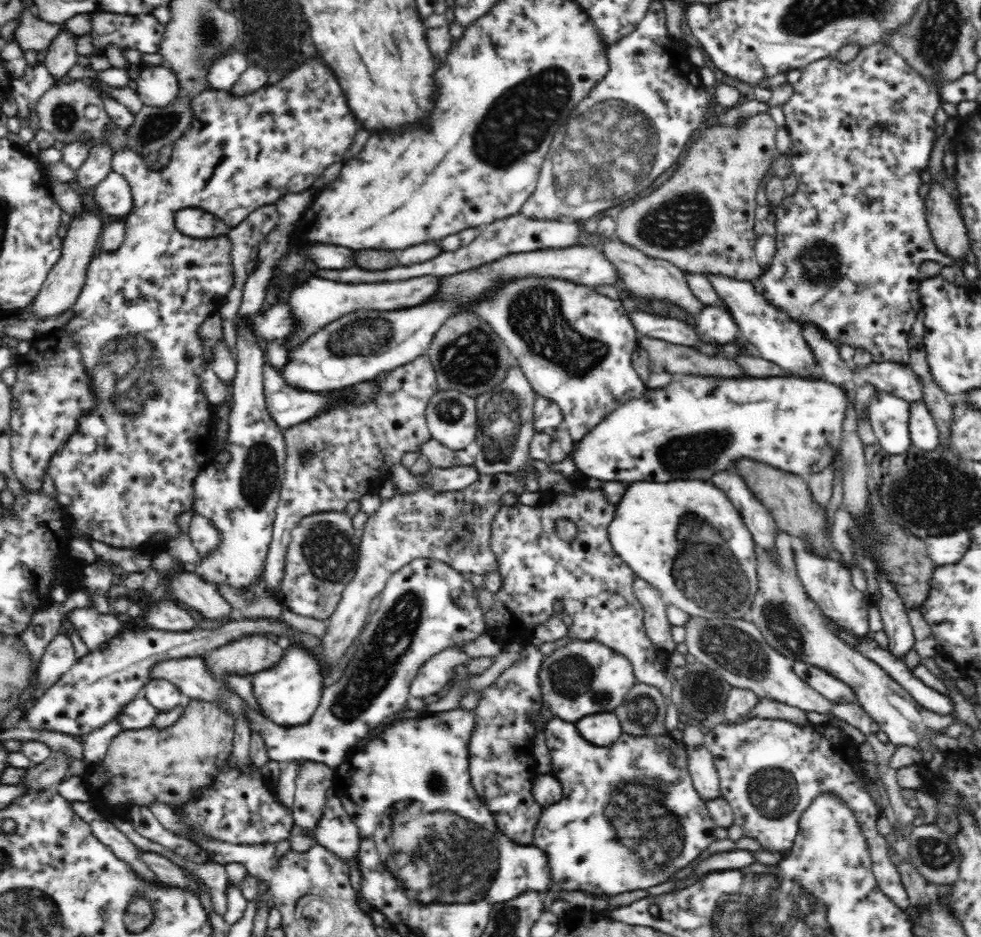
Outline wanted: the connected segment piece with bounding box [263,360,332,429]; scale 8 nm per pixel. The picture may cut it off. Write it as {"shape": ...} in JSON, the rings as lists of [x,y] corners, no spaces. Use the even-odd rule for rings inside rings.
{"shape":[[[267,360],[263,368],[263,386],[266,406],[272,420],[283,429],[310,419],[332,402],[332,399],[323,394],[290,387]]]}

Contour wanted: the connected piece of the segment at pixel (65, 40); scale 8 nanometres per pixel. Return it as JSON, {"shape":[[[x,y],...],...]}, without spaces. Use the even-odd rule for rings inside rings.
{"shape":[[[63,25],[60,32],[52,38],[50,46],[46,48],[44,65],[53,76],[54,83],[61,83],[60,80],[70,72],[70,68],[77,64],[79,54],[76,53],[76,40],[78,36],[65,30]]]}

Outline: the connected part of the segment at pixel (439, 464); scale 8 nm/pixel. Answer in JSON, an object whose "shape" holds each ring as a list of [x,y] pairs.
{"shape":[[[430,438],[420,446],[422,456],[430,463],[431,470],[450,469],[458,466],[472,466],[475,459],[465,450],[454,450]]]}

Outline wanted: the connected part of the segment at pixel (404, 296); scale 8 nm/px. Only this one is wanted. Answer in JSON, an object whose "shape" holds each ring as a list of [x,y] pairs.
{"shape":[[[317,276],[310,277],[304,284],[296,284],[284,297],[289,306],[291,318],[294,320],[294,332],[286,340],[281,340],[288,353],[305,344],[318,330],[337,321],[337,318],[357,310],[394,310],[394,306],[410,306],[410,302],[418,302],[418,298],[426,298],[426,294],[436,294],[440,286],[438,278],[422,276],[404,282],[384,282],[384,284],[342,284],[333,280],[324,280]]]}

